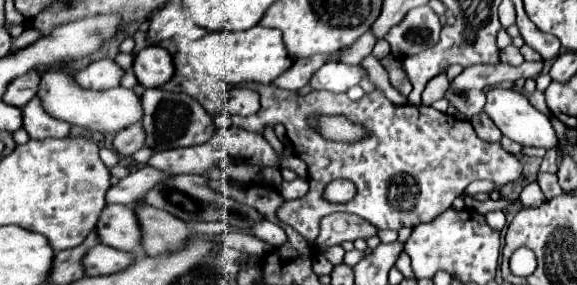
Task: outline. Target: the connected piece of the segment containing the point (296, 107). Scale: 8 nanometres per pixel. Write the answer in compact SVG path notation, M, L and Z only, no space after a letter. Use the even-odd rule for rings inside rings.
M247 82L243 86L259 92L261 108L257 114L245 118L231 114L231 122L253 132L261 132L267 124L283 124L295 154L307 164L311 190L295 202L283 202L277 210L279 220L293 226L307 242L315 240L319 218L333 212L357 214L377 228L413 228L445 212L471 182L493 180L497 186L503 186L521 174L517 156L505 152L501 144L479 140L471 122L437 112L431 106L395 106L385 98L379 86L357 102L351 102L347 94L335 92L297 96L295 92L283 92L271 84ZM313 112L343 114L361 122L371 130L371 138L353 146L323 140L315 130L307 130L307 116ZM339 178L351 180L357 188L355 198L345 204L333 204L323 198L327 184Z

